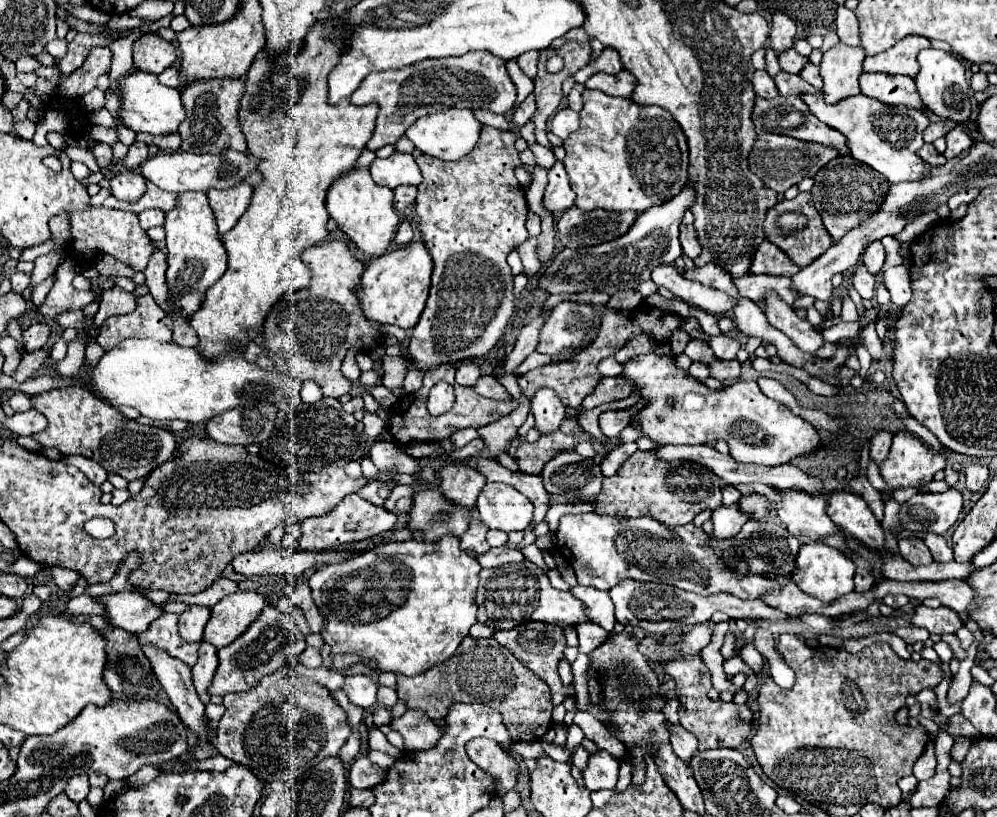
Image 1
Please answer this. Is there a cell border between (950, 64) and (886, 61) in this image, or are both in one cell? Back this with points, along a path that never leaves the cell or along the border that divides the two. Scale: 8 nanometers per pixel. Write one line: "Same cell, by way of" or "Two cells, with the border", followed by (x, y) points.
Two cells, with the border (914, 78), (919, 71), (919, 63), (917, 60), (919, 52), (921, 50), (924, 50), (925, 48), (931, 47)

